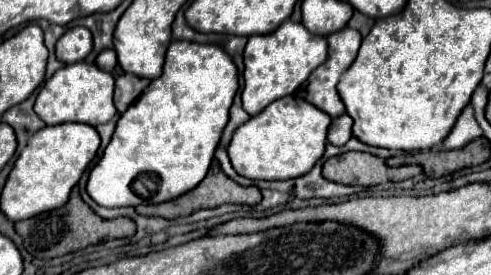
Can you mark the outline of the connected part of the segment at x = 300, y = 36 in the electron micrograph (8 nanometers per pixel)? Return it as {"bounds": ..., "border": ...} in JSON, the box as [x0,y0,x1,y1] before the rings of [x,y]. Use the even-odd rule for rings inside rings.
{"bounds":[243,20,327,116],"border":[[[285,20],[275,32],[271,34],[255,34],[249,36],[245,46],[245,88],[243,88],[243,110],[249,116],[259,114],[265,106],[271,102],[293,94],[307,76],[323,64],[327,58],[327,42],[323,36],[311,34],[303,24],[297,24],[293,20]]]}

